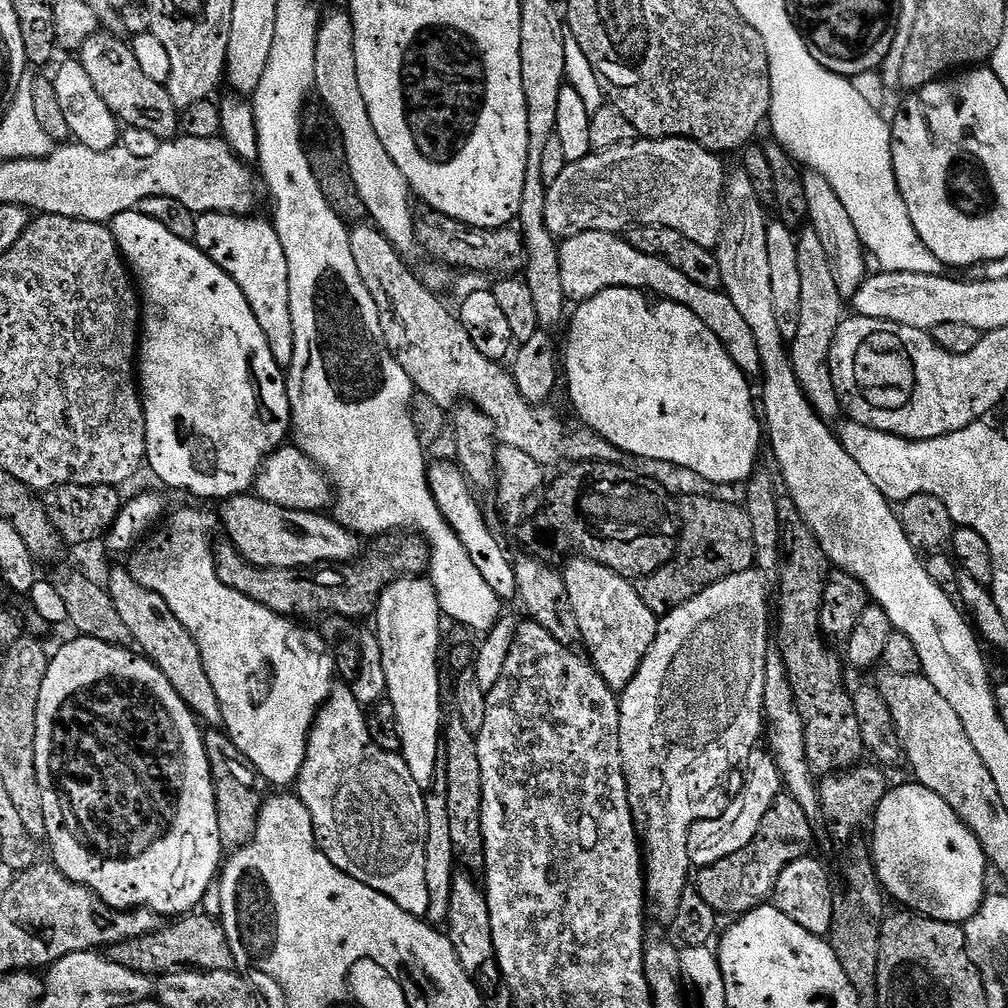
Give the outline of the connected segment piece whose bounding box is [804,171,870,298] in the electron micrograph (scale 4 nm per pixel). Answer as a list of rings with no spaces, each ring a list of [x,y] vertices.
[[[804,172],[806,186],[806,202],[808,203],[807,223],[822,238],[822,247],[826,250],[826,262],[830,262],[830,270],[834,270],[834,282],[838,282],[840,295],[851,298],[856,295],[870,275],[869,257],[864,251],[864,243],[858,238],[858,230],[854,226],[854,218],[846,211],[846,206],[834,194],[834,186],[822,178],[817,172]]]

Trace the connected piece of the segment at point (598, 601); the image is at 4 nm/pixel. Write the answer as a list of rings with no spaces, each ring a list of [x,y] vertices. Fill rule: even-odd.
[[[575,559],[562,568],[562,575],[566,582],[566,594],[570,598],[570,606],[574,610],[574,618],[578,622],[580,640],[588,647],[586,656],[596,667],[596,673],[603,678],[606,686],[610,686],[613,692],[619,694],[624,691],[626,686],[630,686],[630,682],[634,678],[634,674],[638,674],[650,646],[654,646],[658,617],[650,610],[650,606],[646,606],[646,602],[642,602],[633,581],[614,574],[614,570],[593,560]]]

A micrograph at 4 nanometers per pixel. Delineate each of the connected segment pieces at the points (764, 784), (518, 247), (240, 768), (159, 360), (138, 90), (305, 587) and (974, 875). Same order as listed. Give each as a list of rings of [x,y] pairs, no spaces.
[[[757,746],[752,749],[746,761],[747,768],[748,781],[744,784],[744,793],[737,800],[735,797],[734,802],[729,803],[728,811],[716,820],[698,822],[690,830],[688,849],[693,869],[699,870],[714,862],[722,862],[722,858],[730,858],[730,854],[738,854],[738,850],[745,848],[758,834],[762,826],[762,818],[766,818],[774,798],[781,795],[780,771],[763,747]]]
[[[427,206],[417,207],[412,217],[417,245],[421,249],[424,247],[436,259],[433,261],[449,269],[465,268],[468,272],[500,272],[496,274],[512,278],[523,273],[526,267],[528,251],[524,249],[524,237],[515,227],[475,228]]]
[[[205,731],[204,745],[214,782],[214,798],[218,810],[218,834],[221,845],[228,850],[242,848],[245,844],[252,843],[252,836],[256,833],[260,808],[266,799],[265,793],[260,793],[262,781],[256,769],[242,754],[242,750],[238,750],[238,746],[234,746],[232,739],[223,731]]]
[[[139,210],[118,214],[110,227],[116,245],[120,247],[120,255],[124,257],[135,283],[142,305],[142,331],[138,336],[138,391],[144,401],[144,421],[146,422],[146,457],[147,467],[168,488],[177,488],[180,492],[189,492],[192,496],[201,496],[204,500],[226,501],[231,496],[245,495],[255,485],[256,476],[260,472],[262,462],[271,452],[289,439],[292,426],[292,407],[288,397],[288,382],[285,369],[274,362],[274,354],[270,354],[270,342],[266,342],[266,334],[262,334],[262,326],[258,326],[258,318],[254,318],[254,310],[250,310],[250,302],[246,302],[246,294],[238,290],[238,282],[223,272],[203,250],[190,240],[177,238],[154,222],[154,218],[146,218]]]
[[[107,30],[96,32],[82,42],[78,59],[90,82],[94,82],[94,90],[98,90],[102,102],[110,106],[121,125],[158,134],[161,142],[177,139],[181,131],[181,113],[174,106],[167,87],[152,81],[142,71],[142,66],[138,66],[138,58],[134,58],[134,50],[127,39],[114,36]]]
[[[384,538],[377,539],[369,552],[367,549],[359,560],[353,560],[350,564],[314,568],[259,568],[248,564],[240,551],[227,542],[217,543],[214,555],[222,586],[238,590],[238,594],[258,602],[274,614],[285,618],[340,615],[356,622],[360,620],[359,616],[371,617],[375,613],[380,595],[393,582],[401,578],[420,578],[428,572],[430,553],[427,547],[396,548],[388,552],[386,541]]]
[[[915,782],[900,784],[897,788],[895,785],[882,798],[872,830],[870,851],[872,863],[876,866],[876,877],[885,893],[900,903],[897,905],[928,916],[931,920],[961,926],[967,925],[984,905],[984,883],[988,880],[988,872],[990,873],[986,854],[976,835],[960,821],[954,810],[950,810],[950,806],[946,806],[946,802],[942,802],[942,798],[938,798],[938,794],[934,794],[934,790],[926,790],[926,786]]]

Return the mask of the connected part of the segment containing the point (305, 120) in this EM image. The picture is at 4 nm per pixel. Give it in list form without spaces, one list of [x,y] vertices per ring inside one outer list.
[[[309,107],[302,117],[304,153],[308,156],[310,170],[314,170],[314,178],[318,178],[318,186],[326,202],[330,202],[330,210],[334,210],[334,214],[341,216],[349,225],[355,226],[367,217],[368,211],[358,194],[358,186],[354,186],[350,162],[346,162],[346,142],[342,142],[342,134],[332,115],[323,107],[315,107]]]

